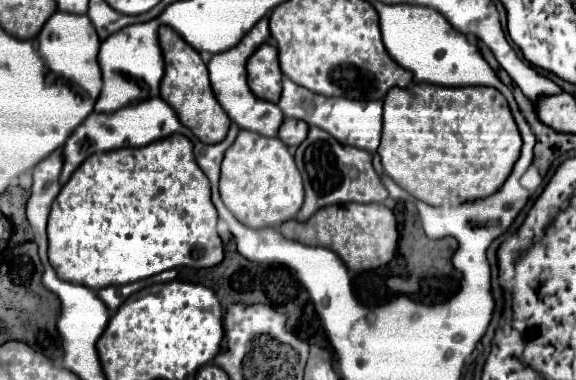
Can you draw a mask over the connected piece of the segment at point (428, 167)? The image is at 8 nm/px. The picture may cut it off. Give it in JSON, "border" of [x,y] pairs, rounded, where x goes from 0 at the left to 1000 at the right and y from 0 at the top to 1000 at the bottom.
{"border":[[[753,221],[681,232],[667,258],[667,342],[656,389],[667,453],[708,511],[747,542],[774,542],[785,532],[806,537],[854,516],[885,463],[906,389],[906,363],[882,268],[875,274],[875,258],[872,268],[861,268],[854,247],[868,242],[844,226],[774,232]]]}

